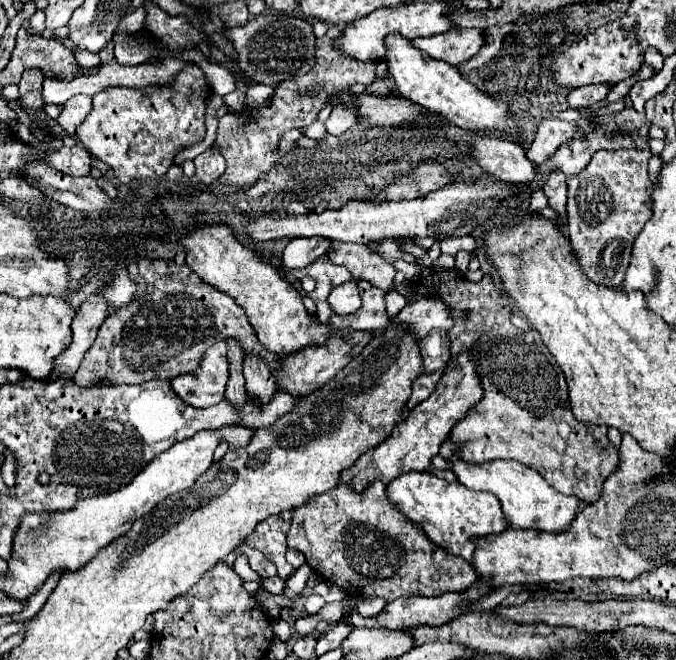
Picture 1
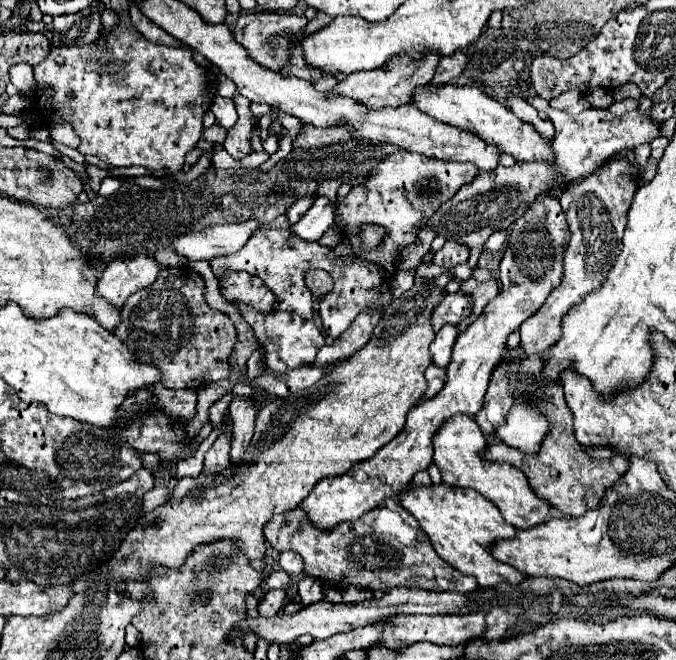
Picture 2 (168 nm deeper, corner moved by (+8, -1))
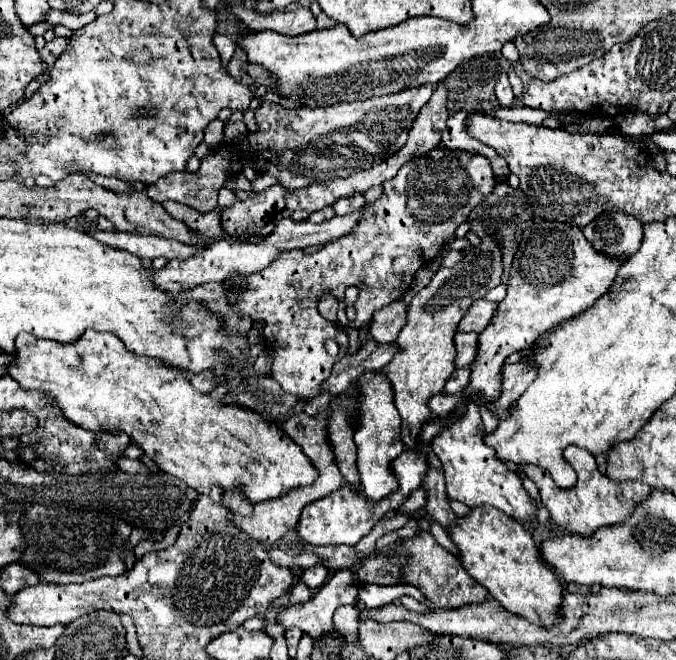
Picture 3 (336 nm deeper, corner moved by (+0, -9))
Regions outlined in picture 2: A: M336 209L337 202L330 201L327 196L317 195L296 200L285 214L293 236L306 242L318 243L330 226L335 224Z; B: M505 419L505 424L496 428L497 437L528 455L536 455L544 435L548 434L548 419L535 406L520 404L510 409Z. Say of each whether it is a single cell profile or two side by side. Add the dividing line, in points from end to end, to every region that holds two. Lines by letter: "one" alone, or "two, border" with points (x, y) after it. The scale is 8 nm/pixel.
A: two, border (313, 198), (311, 205), (291, 225)
B: one

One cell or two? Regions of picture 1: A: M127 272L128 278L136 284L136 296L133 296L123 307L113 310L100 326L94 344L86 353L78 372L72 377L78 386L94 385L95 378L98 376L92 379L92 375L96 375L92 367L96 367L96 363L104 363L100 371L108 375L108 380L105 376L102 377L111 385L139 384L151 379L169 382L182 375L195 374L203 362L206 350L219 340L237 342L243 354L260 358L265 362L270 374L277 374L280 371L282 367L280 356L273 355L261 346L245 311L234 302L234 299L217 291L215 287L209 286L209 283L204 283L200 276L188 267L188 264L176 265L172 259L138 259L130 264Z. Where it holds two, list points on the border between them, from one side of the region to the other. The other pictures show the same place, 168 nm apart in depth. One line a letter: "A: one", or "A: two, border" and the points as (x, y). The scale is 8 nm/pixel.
A: one

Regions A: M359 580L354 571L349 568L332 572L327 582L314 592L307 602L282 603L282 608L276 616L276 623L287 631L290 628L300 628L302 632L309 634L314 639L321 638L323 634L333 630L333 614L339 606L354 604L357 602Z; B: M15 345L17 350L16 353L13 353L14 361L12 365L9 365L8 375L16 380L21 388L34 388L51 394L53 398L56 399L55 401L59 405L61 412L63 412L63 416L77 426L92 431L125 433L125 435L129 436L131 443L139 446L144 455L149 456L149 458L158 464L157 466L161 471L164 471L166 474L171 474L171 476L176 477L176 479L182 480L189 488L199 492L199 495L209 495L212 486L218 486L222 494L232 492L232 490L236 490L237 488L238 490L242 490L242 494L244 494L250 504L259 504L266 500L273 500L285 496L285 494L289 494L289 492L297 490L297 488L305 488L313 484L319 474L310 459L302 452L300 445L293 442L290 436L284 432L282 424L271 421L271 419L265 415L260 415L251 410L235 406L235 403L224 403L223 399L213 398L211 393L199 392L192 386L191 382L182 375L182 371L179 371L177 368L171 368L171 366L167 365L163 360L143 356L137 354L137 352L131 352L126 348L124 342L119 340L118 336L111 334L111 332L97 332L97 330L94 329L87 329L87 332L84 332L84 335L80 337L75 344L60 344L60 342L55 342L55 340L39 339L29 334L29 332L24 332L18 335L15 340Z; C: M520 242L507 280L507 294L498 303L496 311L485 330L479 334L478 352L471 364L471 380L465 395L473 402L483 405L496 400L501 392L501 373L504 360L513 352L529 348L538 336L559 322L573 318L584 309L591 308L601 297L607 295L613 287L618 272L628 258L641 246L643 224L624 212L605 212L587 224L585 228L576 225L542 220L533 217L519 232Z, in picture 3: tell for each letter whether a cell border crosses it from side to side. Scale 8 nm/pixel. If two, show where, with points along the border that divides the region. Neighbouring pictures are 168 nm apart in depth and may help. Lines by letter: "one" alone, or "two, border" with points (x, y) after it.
A: one
B: one
C: two, border (582, 229), (583, 235), (596, 250), (610, 257), (629, 256)

